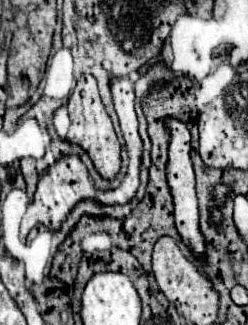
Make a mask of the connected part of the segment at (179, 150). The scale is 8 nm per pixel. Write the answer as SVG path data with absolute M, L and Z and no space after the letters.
M172 116L164 118L164 128L170 134L166 178L168 178L168 186L170 186L172 200L174 200L174 222L176 222L176 230L178 230L182 242L190 248L198 260L205 262L206 245L194 244L194 198L196 200L198 199L196 190L194 190L194 170L192 170L192 162L190 162L190 132L188 132L188 128L186 128L186 124L182 120L176 120Z

